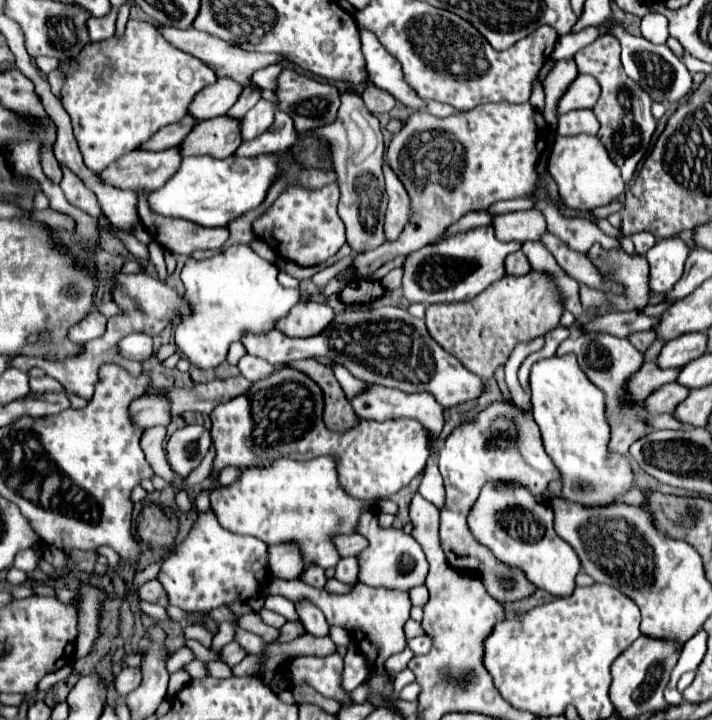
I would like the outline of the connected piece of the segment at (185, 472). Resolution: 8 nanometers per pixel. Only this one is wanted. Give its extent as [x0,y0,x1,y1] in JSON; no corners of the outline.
[165,424,211,480]

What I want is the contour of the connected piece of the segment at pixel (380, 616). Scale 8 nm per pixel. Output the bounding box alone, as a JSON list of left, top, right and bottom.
[265,576,411,676]

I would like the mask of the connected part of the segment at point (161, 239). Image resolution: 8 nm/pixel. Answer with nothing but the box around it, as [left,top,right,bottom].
[139,192,229,256]

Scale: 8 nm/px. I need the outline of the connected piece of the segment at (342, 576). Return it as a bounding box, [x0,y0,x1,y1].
[335,556,359,584]

